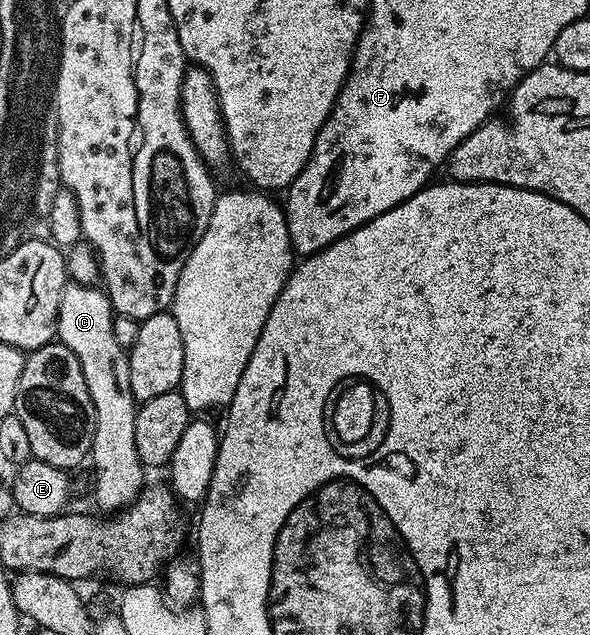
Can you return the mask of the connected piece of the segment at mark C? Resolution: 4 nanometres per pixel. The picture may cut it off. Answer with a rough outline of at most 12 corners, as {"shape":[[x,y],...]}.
{"shape":[[69,283],[60,344],[78,355],[94,403],[90,461],[101,514],[145,488],[138,403],[114,310],[96,285]]}

